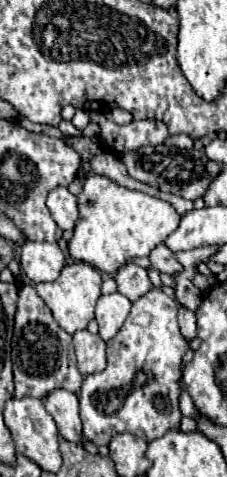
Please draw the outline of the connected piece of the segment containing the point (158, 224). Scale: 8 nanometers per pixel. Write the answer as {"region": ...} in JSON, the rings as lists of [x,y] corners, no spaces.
{"region":[[[96,173],[86,177],[84,189],[78,195],[78,209],[80,221],[74,229],[74,237],[68,243],[68,251],[72,259],[90,263],[108,275],[114,275],[118,267],[132,257],[148,257],[150,251],[162,243],[182,219],[168,201],[132,191],[106,175]]]}

